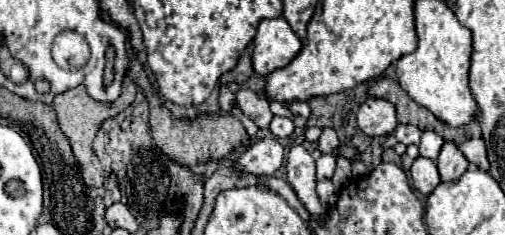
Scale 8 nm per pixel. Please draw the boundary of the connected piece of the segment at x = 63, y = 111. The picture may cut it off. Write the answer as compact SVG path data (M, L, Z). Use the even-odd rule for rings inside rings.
M125 76L125 82L123 82L123 94L119 96L117 102L113 104L101 104L101 102L95 102L93 98L87 96L85 88L83 86L77 86L77 88L71 88L63 94L57 94L55 100L53 100L53 108L57 112L57 118L59 118L59 128L61 132L69 138L69 144L73 148L73 154L75 158L79 160L81 164L81 176L83 176L83 182L91 188L103 188L103 180L105 180L105 172L103 172L103 166L101 162L97 160L97 156L93 154L93 148L91 148L91 142L99 130L99 126L111 118L111 116L117 116L119 112L123 112L133 100L135 100L135 94L137 94L137 86L135 82Z

